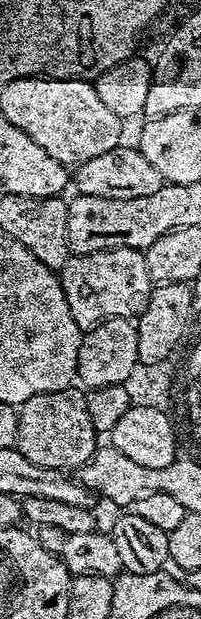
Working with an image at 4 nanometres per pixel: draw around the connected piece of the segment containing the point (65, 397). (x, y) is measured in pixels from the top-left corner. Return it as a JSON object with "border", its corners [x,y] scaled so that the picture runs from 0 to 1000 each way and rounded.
{"border":[[[378,624],[318,625],[308,632],[194,635],[134,649],[100,653],[95,706],[85,727],[174,751],[234,751],[234,758],[294,758],[358,763],[393,758],[453,738],[493,721],[493,698],[453,680],[453,667],[433,667],[428,633],[378,632]]]}

